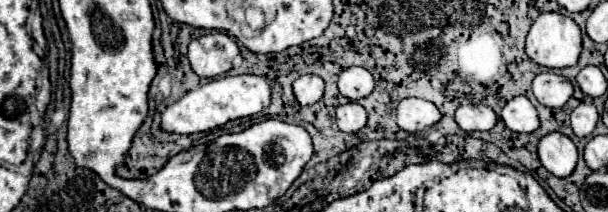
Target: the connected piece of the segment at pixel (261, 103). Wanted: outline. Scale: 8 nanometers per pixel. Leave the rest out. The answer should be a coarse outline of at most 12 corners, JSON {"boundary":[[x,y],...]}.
{"boundary":[[224,76],[162,112],[178,134],[212,130],[262,112],[262,76]]}

